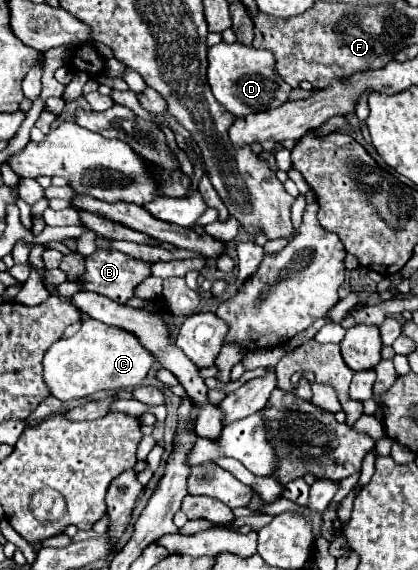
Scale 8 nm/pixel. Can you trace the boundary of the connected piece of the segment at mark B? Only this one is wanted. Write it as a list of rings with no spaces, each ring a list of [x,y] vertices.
[[[96,250],[86,258],[86,272],[82,276],[84,290],[108,296],[124,304],[132,290],[150,276],[150,264],[134,260],[122,252]]]

